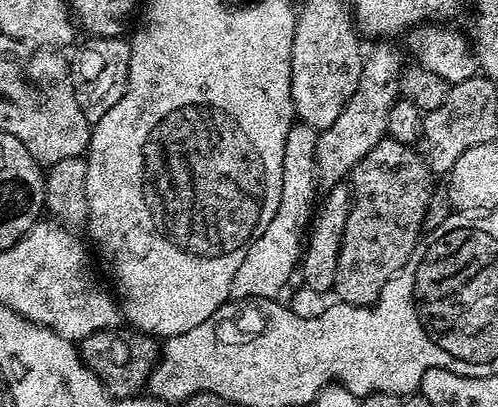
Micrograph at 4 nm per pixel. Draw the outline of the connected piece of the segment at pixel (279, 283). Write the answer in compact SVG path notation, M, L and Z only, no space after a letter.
M299 122L288 133L288 141L284 145L284 173L282 174L282 188L280 189L280 205L276 205L276 217L272 217L272 221L268 221L268 229L264 229L264 233L260 233L260 237L256 237L256 241L252 245L252 249L248 249L248 253L244 257L244 262L240 265L240 269L236 269L236 277L232 277L232 289L230 290L230 299L278 299L281 296L281 291L287 290L286 282L290 278L295 278L296 268L300 263L300 256L304 250L304 227L302 231L302 218L306 215L306 210L310 206L313 208L316 203L316 197L314 201L314 183L319 182L318 178L318 166L316 165L316 141L318 140L319 132L315 131L313 127L307 125L307 123Z

